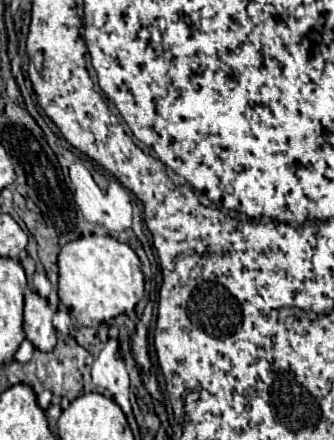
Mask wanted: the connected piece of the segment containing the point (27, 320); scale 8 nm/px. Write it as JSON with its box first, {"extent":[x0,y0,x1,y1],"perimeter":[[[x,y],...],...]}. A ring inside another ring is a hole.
{"extent":[24,292,56,352],"perimeter":[[[26,292],[24,304],[24,332],[34,348],[50,352],[56,346],[56,328],[52,326],[52,310],[48,302],[36,292]]]}

